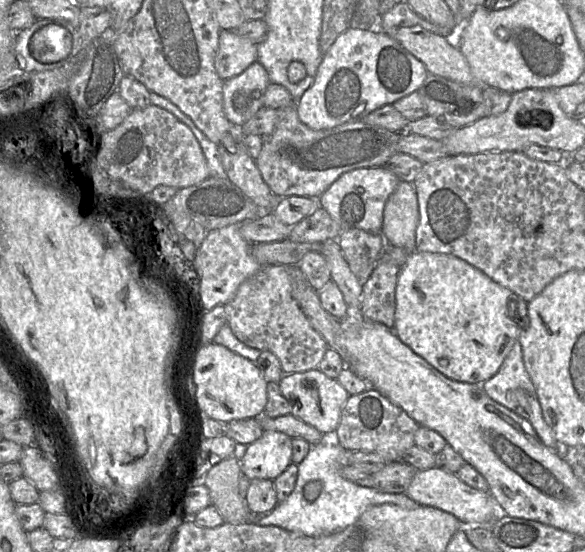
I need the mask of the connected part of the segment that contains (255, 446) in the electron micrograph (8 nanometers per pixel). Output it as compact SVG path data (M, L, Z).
M266 430L262 436L247 445L243 458L239 461L241 471L250 479L274 480L292 463L292 438L282 432Z

